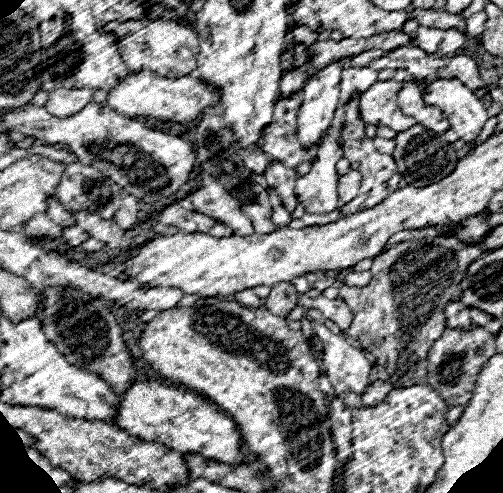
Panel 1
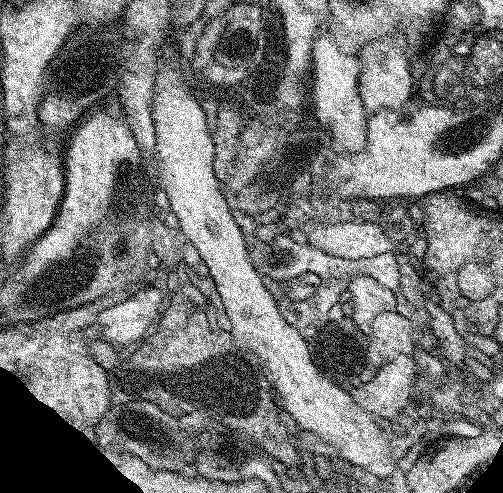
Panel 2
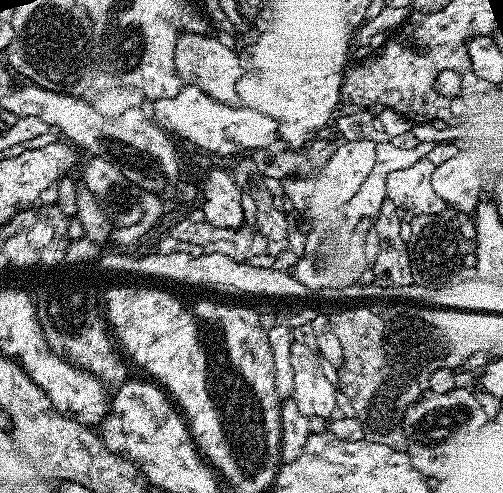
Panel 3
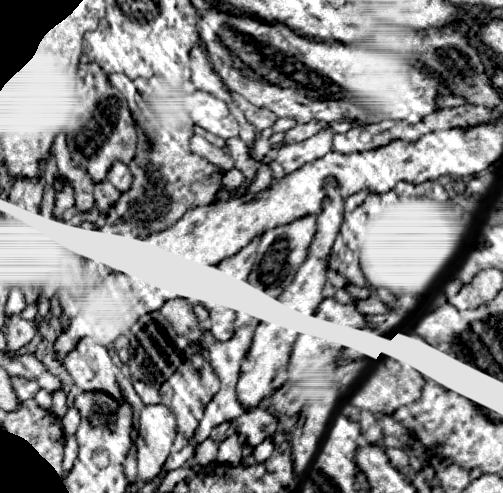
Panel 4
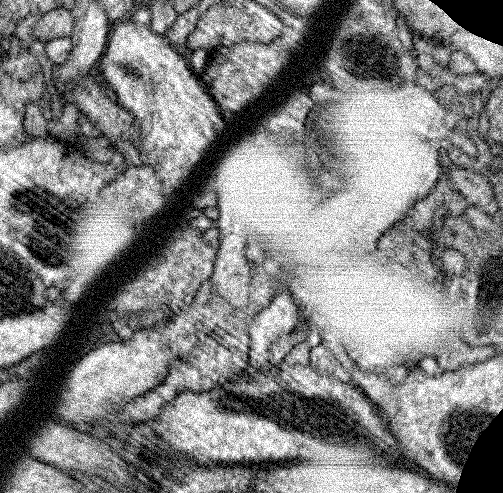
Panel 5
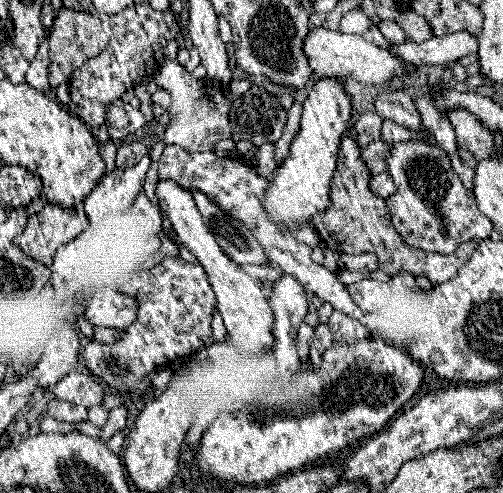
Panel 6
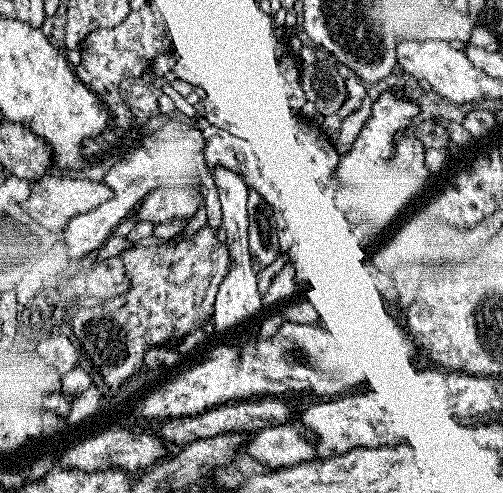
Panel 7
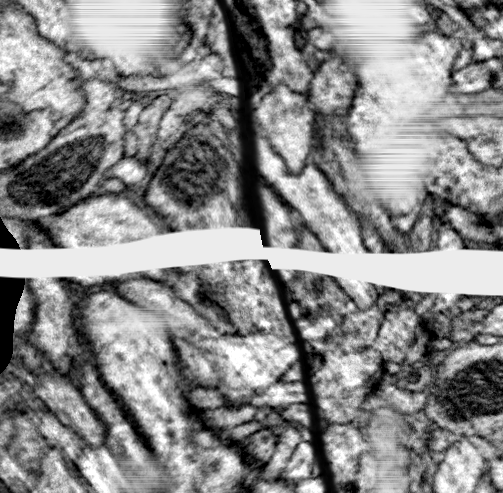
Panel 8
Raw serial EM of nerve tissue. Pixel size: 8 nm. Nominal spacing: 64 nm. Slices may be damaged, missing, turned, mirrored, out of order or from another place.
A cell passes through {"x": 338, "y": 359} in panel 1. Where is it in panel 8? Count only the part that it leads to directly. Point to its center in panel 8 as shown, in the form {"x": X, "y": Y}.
{"x": 302, "y": 463}

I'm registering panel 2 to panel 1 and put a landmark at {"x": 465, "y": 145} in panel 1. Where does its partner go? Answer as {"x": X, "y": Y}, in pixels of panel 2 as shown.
{"x": 363, "y": 393}

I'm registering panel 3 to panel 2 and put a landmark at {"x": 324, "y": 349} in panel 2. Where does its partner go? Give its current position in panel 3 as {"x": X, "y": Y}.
{"x": 430, "y": 269}

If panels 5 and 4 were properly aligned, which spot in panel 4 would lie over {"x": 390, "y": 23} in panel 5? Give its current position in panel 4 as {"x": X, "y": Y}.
{"x": 74, "y": 438}

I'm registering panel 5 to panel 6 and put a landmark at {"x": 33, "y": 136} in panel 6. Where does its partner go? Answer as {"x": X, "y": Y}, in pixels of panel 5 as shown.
{"x": 152, "y": 87}

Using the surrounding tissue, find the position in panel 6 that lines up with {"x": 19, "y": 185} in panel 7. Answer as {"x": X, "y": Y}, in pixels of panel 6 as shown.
{"x": 18, "y": 219}

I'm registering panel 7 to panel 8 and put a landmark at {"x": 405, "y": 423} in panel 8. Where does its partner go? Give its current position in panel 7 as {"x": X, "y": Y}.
{"x": 380, "y": 116}

